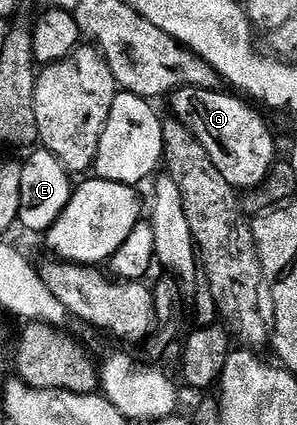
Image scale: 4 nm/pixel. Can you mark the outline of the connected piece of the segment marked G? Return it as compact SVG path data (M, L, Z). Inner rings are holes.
M180 85L170 95L170 113L197 136L201 148L209 152L217 172L225 176L229 185L239 192L256 189L267 181L277 161L275 138L266 120L258 114L260 111L250 101L231 92L219 93L218 89L198 90L196 86Z

